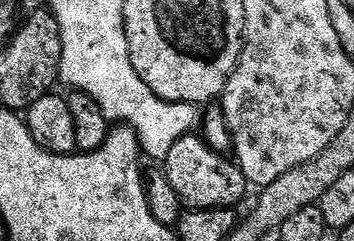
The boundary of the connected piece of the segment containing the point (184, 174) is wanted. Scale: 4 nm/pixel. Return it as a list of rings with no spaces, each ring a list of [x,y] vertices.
[[[191,132],[176,140],[176,144],[172,144],[172,152],[168,152],[168,156],[164,159],[164,173],[168,176],[172,188],[176,188],[176,196],[180,196],[186,210],[211,210],[212,208],[225,210],[237,207],[237,202],[245,196],[246,190],[248,191],[244,172],[229,157],[221,158],[204,139],[197,138],[196,135],[197,133]]]

